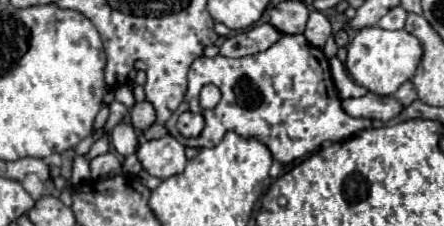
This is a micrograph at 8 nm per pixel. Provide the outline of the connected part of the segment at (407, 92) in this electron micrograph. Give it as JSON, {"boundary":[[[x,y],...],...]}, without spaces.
{"boundary":[[[407,80],[407,82],[395,92],[395,98],[397,98],[403,106],[409,106],[413,100],[417,100],[417,90],[415,90],[413,82]]]}

